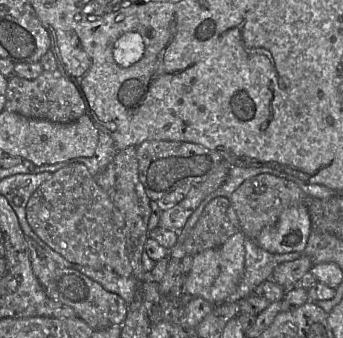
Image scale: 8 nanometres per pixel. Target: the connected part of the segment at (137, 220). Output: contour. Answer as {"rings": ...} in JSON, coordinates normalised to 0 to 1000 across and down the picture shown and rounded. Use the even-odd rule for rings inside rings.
{"rings":[[[376,432],[344,447],[306,500],[277,521],[277,536],[315,574],[362,645],[370,757],[388,796],[388,820],[414,834],[423,805],[414,749],[434,701],[431,657],[446,621],[443,595],[405,530],[399,432]]]}

